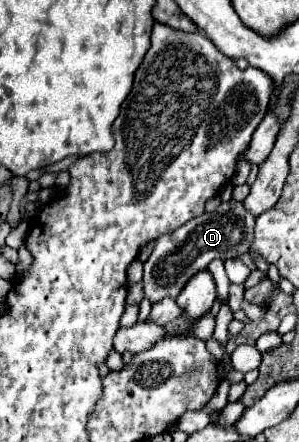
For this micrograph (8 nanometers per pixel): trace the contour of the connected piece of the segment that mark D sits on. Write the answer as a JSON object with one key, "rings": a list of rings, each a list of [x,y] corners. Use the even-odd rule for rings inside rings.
{"rings":[[[229,200],[229,202],[221,202],[215,212],[211,212],[211,214],[205,212],[205,214],[193,218],[191,222],[183,224],[183,226],[181,226],[179,230],[175,230],[173,234],[161,236],[161,238],[157,240],[155,250],[151,252],[151,256],[149,256],[147,262],[143,264],[143,294],[145,294],[145,298],[147,298],[151,304],[155,304],[155,302],[159,302],[159,300],[163,300],[163,298],[167,298],[167,296],[169,296],[169,298],[177,298],[179,292],[181,292],[181,288],[185,286],[185,282],[187,282],[195,272],[207,268],[207,264],[209,264],[211,260],[215,260],[215,258],[221,258],[221,260],[239,258],[241,254],[245,254],[245,252],[249,250],[249,246],[251,246],[251,242],[253,242],[253,226],[255,226],[255,216],[245,210],[243,202],[233,202],[233,200]],[[167,240],[175,242],[175,252],[173,252],[173,254],[171,254],[171,250],[169,250]]]}

